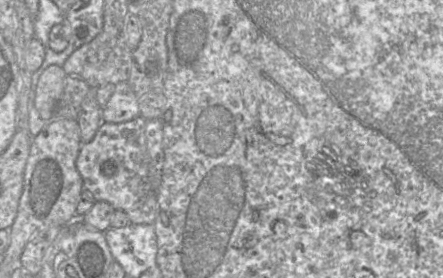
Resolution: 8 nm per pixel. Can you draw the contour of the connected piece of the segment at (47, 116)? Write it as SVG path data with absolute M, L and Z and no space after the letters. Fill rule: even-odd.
M51 65L39 77L35 90L35 106L46 122L54 118L54 107L63 93L66 76L61 66Z

